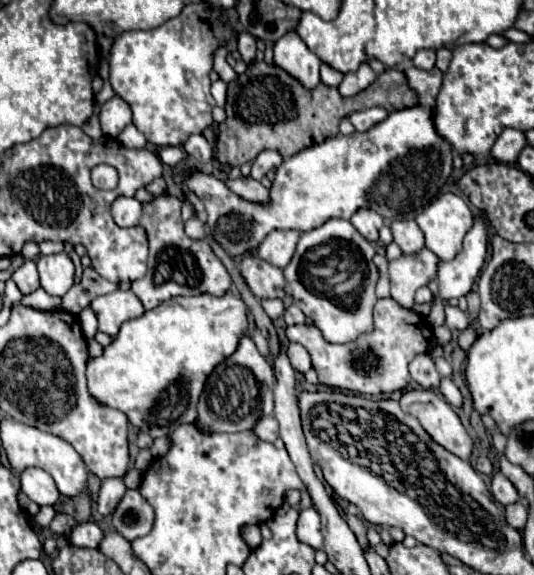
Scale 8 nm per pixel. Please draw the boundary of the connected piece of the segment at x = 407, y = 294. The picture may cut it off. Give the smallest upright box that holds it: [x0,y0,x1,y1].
[388,249,438,309]

